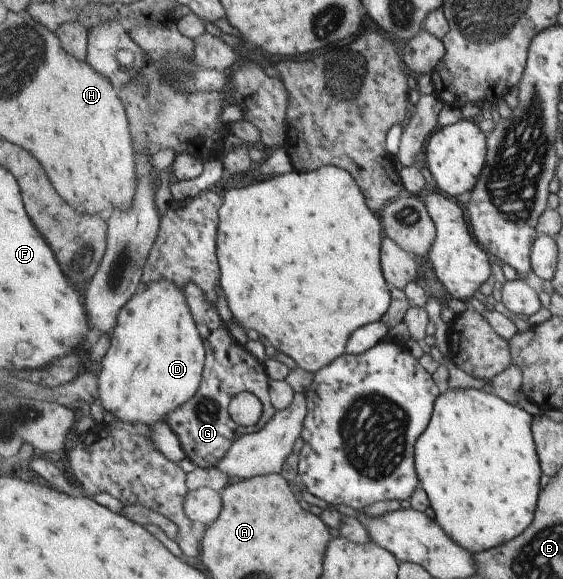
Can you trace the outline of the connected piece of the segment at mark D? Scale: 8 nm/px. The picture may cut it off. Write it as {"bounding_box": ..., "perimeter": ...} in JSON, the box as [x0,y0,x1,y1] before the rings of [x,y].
{"bounding_box":[99,279,206,425],"perimeter":[[[169,279],[143,285],[120,311],[117,327],[110,338],[110,346],[100,362],[99,399],[103,407],[125,423],[155,425],[164,421],[169,413],[191,401],[204,379],[206,349],[200,327],[187,303],[185,288],[177,287]]]}

